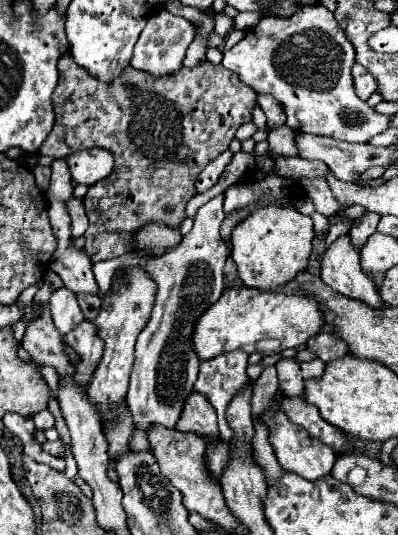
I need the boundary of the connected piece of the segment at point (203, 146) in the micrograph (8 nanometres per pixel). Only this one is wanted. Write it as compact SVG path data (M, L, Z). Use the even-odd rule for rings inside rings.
M70 54L60 58L58 70L60 80L52 96L56 124L48 138L42 142L40 154L52 158L66 158L72 152L98 146L110 150L116 160L114 172L104 182L90 186L88 194L84 196L86 214L90 218L90 228L84 234L84 252L90 256L92 264L126 254L130 250L132 234L146 222L164 222L172 228L178 228L186 218L184 208L188 200L198 194L194 186L196 174L200 174L200 170L204 170L216 156L228 150L236 130L242 124L252 122L254 118L254 124L260 130L266 128L266 116L256 106L256 92L244 82L240 82L240 78L236 78L236 74L226 70L222 64L214 66L210 62L202 62L192 70L180 68L178 74L158 80L152 80L144 72L128 66L128 70L124 70L112 84L104 84L92 78L72 60Z

